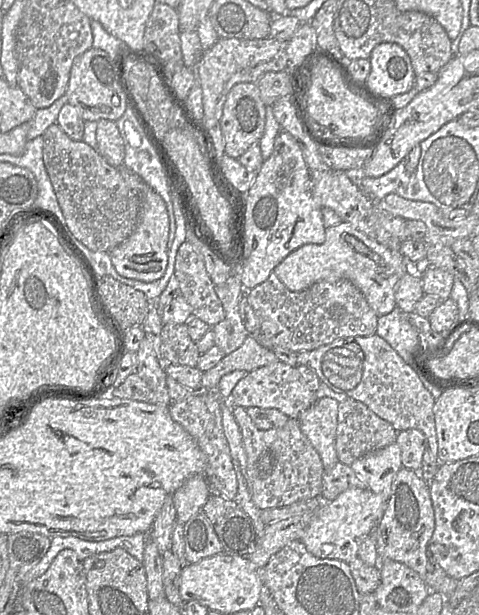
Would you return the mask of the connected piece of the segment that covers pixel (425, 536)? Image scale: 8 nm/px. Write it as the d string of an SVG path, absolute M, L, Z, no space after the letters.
M401 468L393 480L383 516L372 531L379 564L380 560L384 559L400 562L416 571L428 585L430 592L450 596L456 590L459 580L448 576L441 568L435 566L427 555L434 529L435 516L428 482L419 472Z

